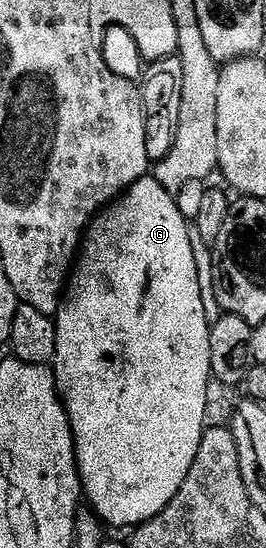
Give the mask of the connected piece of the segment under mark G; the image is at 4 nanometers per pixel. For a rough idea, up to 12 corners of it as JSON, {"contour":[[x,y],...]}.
{"contour":[[141,176],[90,221],[54,384],[95,514],[176,498],[208,427],[191,225]]}

